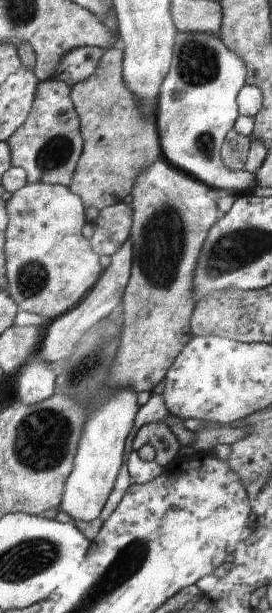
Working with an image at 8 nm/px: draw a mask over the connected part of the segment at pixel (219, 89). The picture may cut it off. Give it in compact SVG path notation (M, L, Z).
M176 33L168 81L157 105L160 117L155 119L162 155L190 176L217 189L249 193L256 186L256 174L242 169L232 171L224 165L222 145L239 116L238 95L247 79L242 57L224 45L214 33Z

